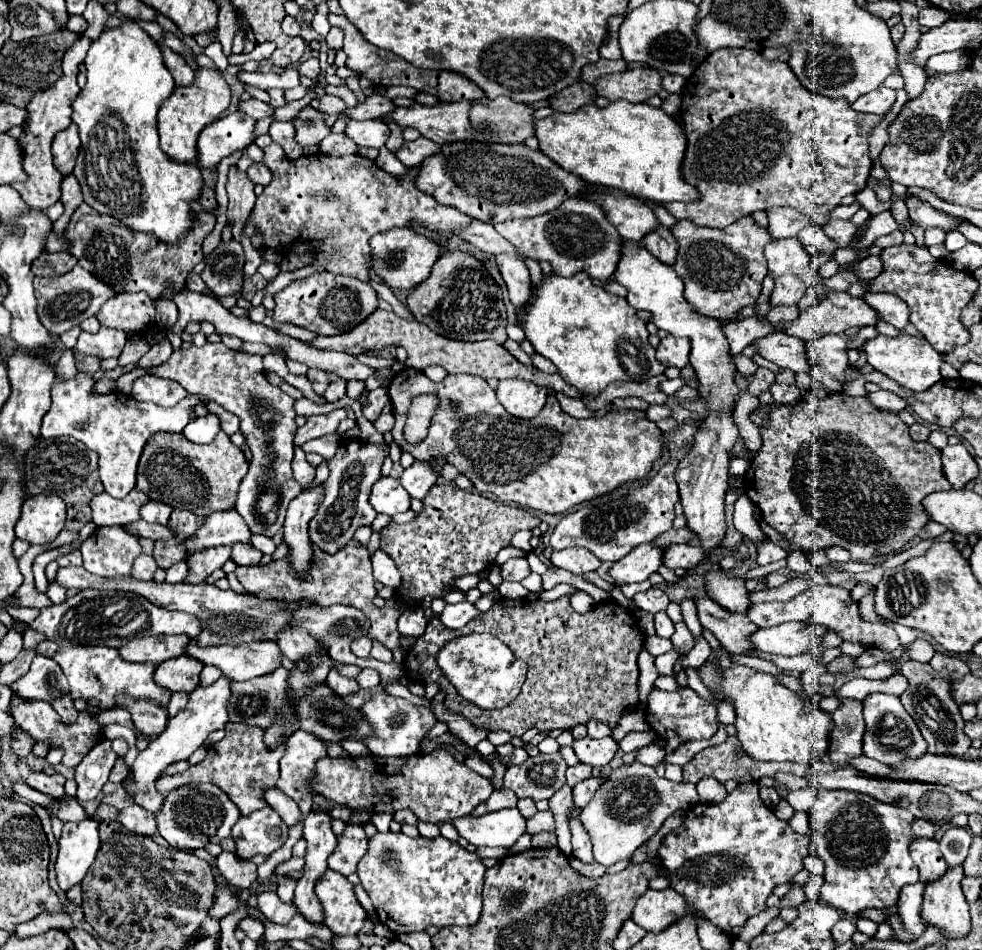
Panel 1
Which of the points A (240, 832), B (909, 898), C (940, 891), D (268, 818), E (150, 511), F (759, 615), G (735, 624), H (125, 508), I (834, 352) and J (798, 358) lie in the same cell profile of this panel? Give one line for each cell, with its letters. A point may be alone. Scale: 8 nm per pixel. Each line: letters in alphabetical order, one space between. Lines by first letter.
A D
B
C
E
F
G
H
I
J

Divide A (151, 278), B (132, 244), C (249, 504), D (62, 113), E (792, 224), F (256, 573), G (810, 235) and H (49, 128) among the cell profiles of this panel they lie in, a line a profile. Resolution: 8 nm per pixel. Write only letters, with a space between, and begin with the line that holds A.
A B
C
D H
E
F
G

